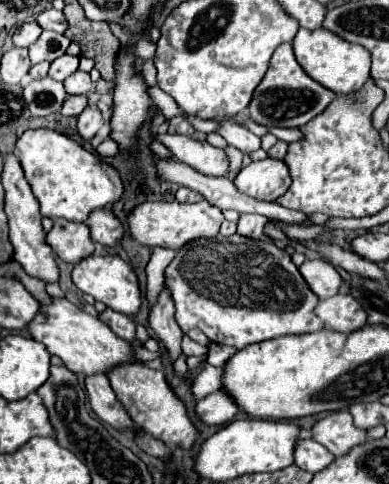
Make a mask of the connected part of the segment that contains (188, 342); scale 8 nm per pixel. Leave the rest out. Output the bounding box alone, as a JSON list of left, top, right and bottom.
[182,335,208,355]

